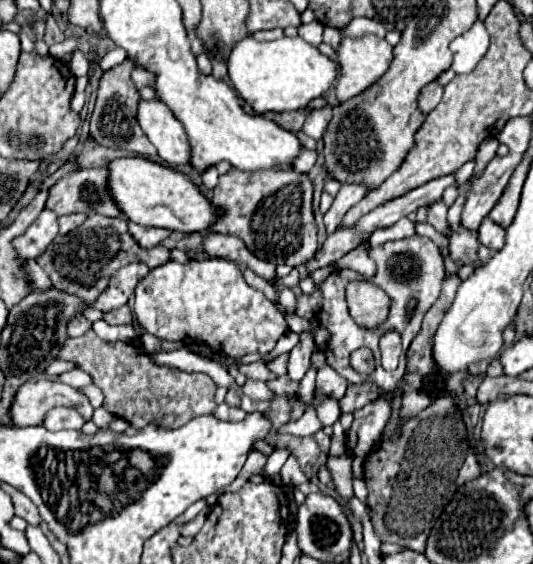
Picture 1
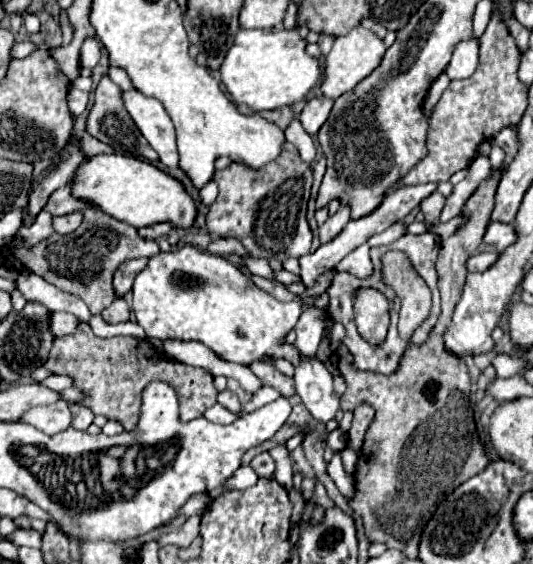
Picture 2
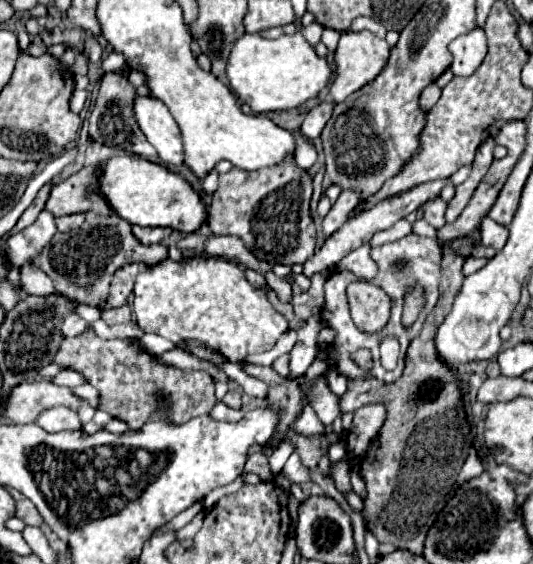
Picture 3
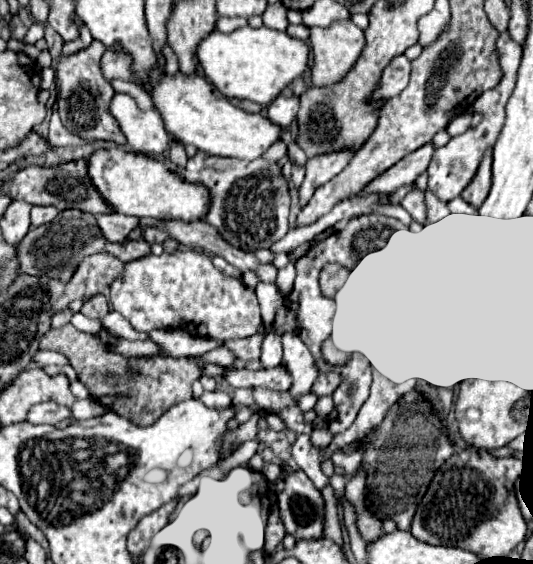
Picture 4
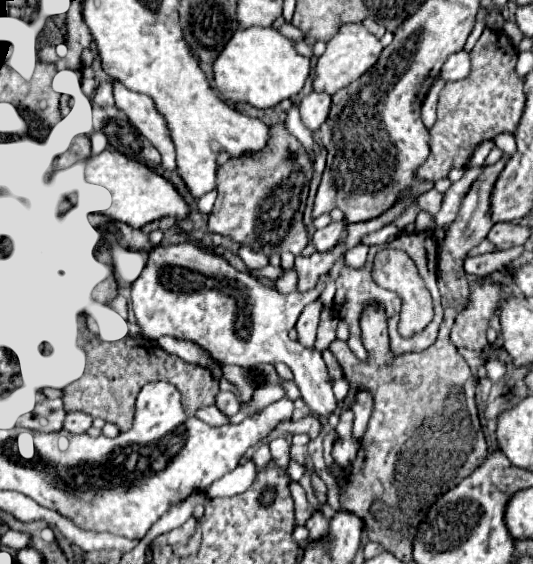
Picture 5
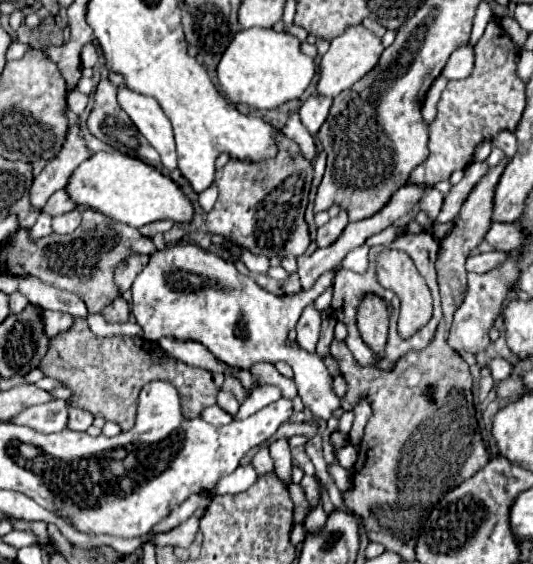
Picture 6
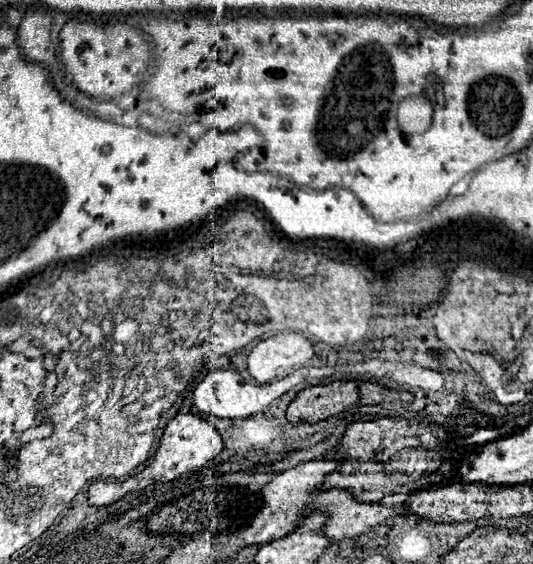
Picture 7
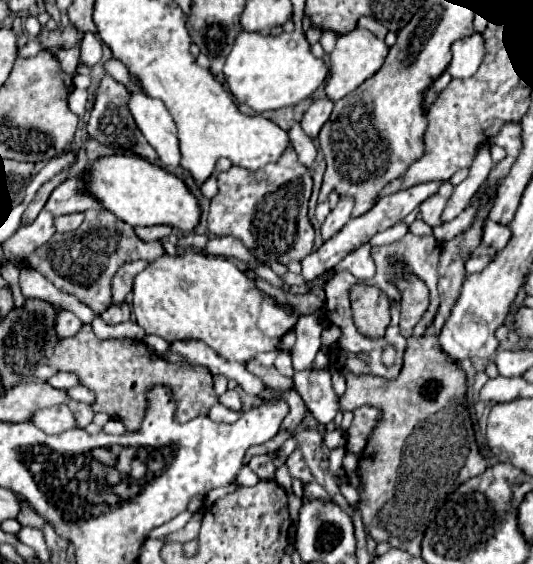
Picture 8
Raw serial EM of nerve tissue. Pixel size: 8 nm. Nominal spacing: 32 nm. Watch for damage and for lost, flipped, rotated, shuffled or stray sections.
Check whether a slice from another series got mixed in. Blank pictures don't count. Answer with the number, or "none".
7

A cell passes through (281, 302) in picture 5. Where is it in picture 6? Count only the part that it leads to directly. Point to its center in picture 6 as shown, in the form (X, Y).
(187, 294)

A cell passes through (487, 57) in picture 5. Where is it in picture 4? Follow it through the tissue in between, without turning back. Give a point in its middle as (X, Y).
(463, 63)

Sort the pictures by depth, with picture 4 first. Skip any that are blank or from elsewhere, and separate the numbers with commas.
4, 1, 3, 8, 2, 6, 5

